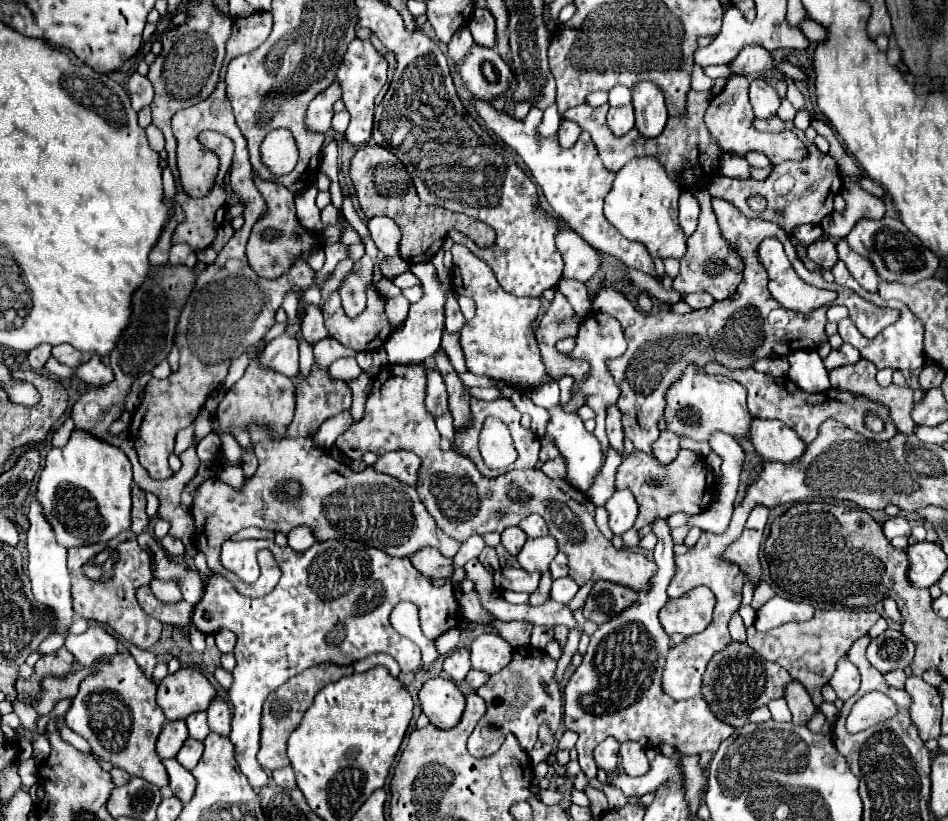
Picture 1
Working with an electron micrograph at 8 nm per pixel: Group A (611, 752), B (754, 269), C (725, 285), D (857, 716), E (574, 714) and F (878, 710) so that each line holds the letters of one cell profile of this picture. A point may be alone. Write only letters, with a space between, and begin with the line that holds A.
A
B
C
D F
E

